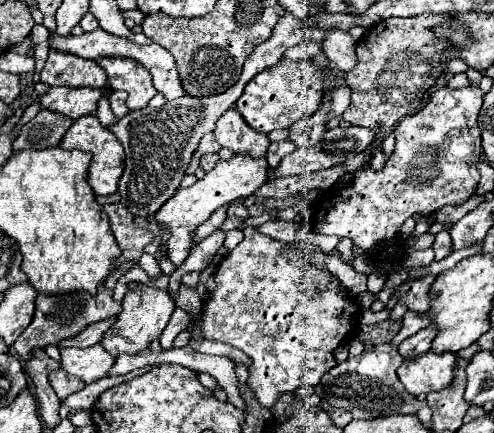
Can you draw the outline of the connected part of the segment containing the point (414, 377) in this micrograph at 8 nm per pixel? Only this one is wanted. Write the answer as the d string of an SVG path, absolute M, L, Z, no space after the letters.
M430 350L418 358L404 360L398 368L398 378L410 394L418 396L446 388L454 378L454 368L456 358L452 352L436 354Z

